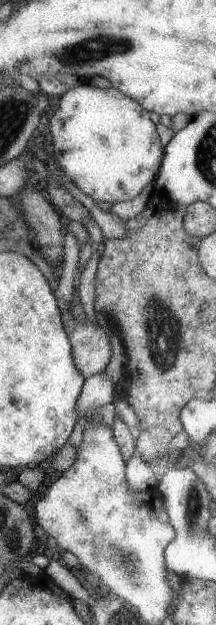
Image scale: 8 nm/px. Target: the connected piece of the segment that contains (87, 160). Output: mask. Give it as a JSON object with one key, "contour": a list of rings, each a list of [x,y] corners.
{"contour":[[[81,81],[60,98],[58,110],[47,121],[54,142],[52,146],[55,160],[58,161],[60,169],[94,203],[98,201],[114,204],[132,200],[150,180],[155,180],[162,169],[162,156],[165,156],[166,152],[160,144],[156,124],[150,120],[150,114],[138,101],[134,101],[116,87],[94,88],[87,81]]]}

